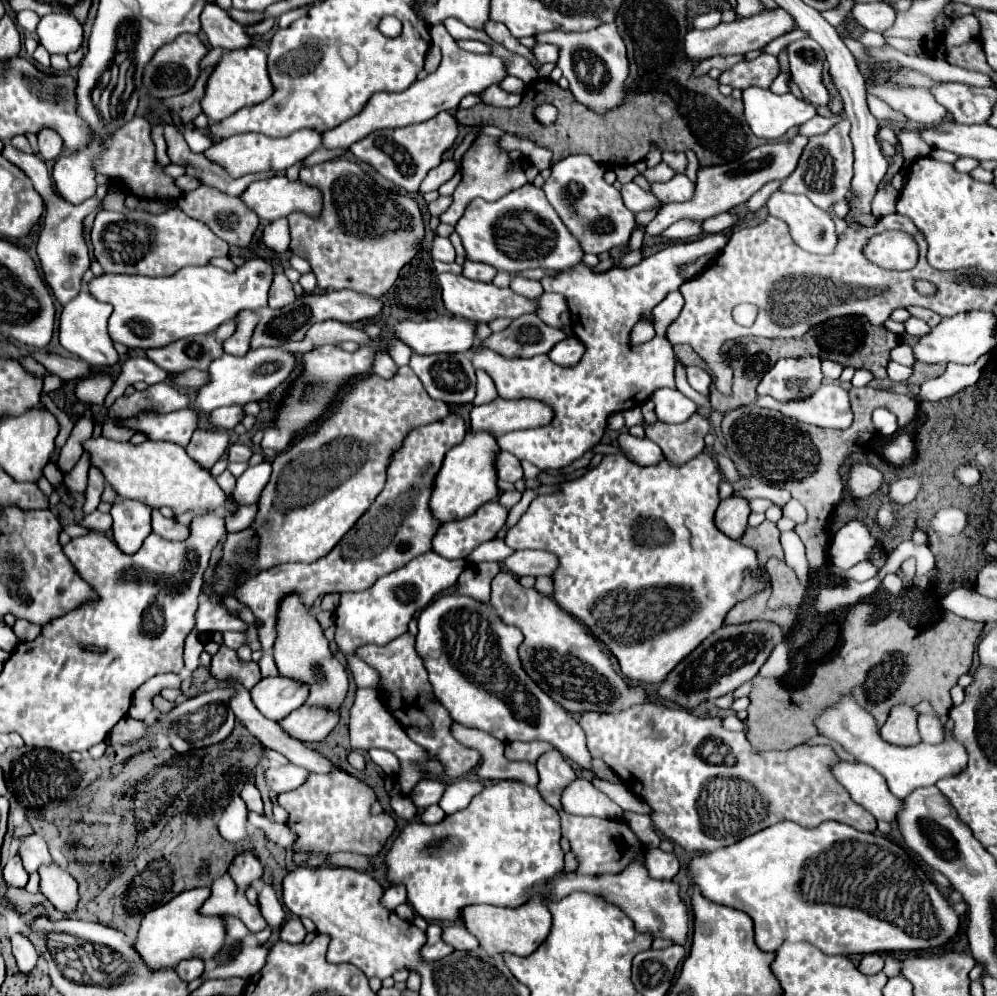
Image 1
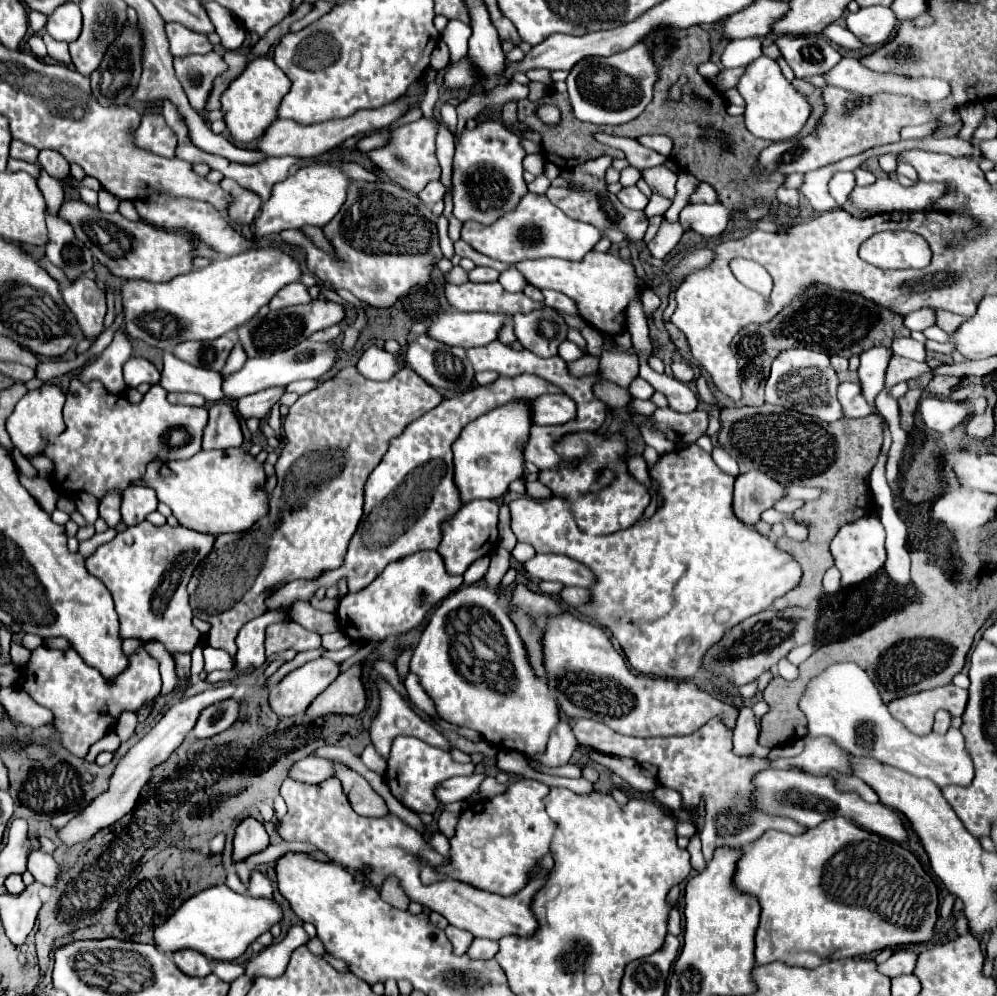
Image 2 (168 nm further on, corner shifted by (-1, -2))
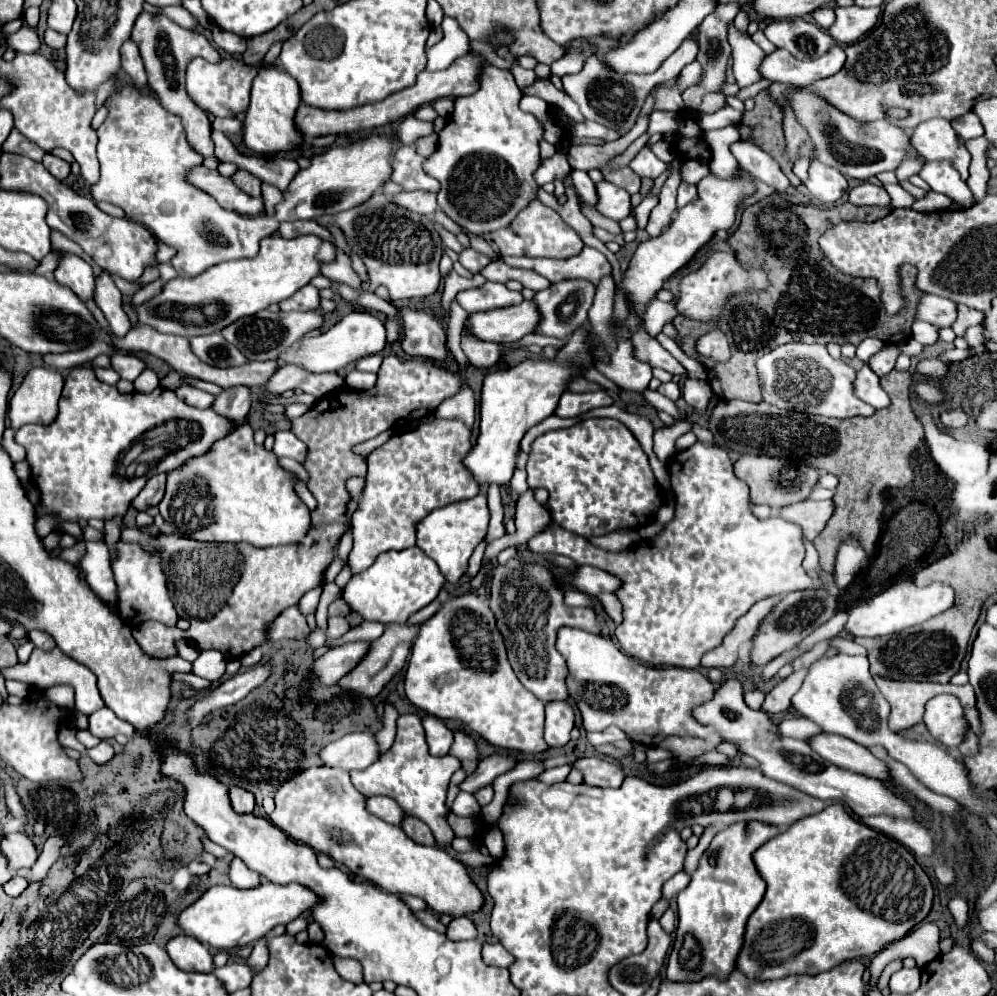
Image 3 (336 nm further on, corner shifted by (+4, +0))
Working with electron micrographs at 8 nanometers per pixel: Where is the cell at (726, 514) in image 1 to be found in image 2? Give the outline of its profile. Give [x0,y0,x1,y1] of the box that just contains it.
[733,470,783,526]

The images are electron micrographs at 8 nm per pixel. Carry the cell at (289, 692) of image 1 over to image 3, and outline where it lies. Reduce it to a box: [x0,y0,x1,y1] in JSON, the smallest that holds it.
[314,642,370,684]

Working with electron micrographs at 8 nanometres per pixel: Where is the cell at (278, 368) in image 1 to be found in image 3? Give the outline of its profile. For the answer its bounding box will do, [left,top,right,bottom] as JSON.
[278,312,386,372]

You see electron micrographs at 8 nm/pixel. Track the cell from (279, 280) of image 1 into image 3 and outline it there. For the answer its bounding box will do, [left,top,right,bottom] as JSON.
[280,286,320,312]

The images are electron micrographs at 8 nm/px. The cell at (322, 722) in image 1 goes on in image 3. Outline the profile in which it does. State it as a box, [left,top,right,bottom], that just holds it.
[338,624,418,696]

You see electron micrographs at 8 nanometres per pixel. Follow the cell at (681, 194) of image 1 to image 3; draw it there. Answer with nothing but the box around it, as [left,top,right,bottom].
[630,144,668,178]

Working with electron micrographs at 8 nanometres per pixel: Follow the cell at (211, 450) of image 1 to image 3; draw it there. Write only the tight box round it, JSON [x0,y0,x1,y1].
[214,386,252,422]

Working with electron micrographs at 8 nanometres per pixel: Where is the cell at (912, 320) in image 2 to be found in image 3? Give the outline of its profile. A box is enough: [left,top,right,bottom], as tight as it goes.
[916,294,956,326]

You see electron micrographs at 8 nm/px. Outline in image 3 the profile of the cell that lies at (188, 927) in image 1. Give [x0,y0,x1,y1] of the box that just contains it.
[178,882,320,950]

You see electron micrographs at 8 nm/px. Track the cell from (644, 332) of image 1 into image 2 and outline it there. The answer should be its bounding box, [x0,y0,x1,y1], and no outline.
[641,290,659,318]

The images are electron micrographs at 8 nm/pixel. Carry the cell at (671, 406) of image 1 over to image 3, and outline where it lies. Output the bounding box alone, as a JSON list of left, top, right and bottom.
[658,382,680,402]

